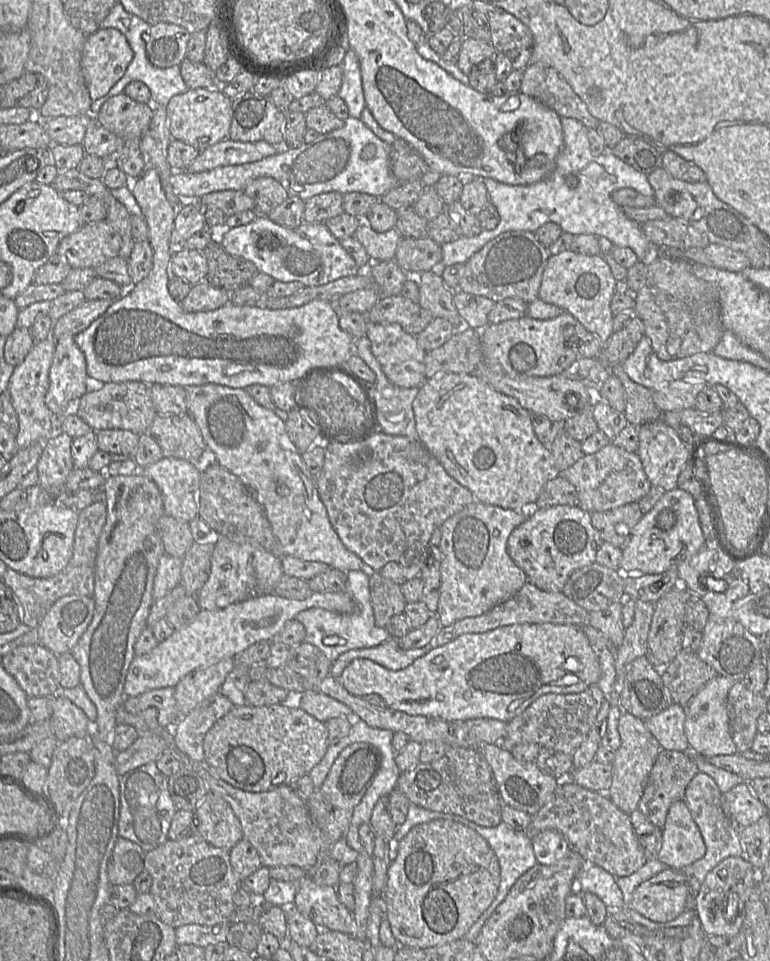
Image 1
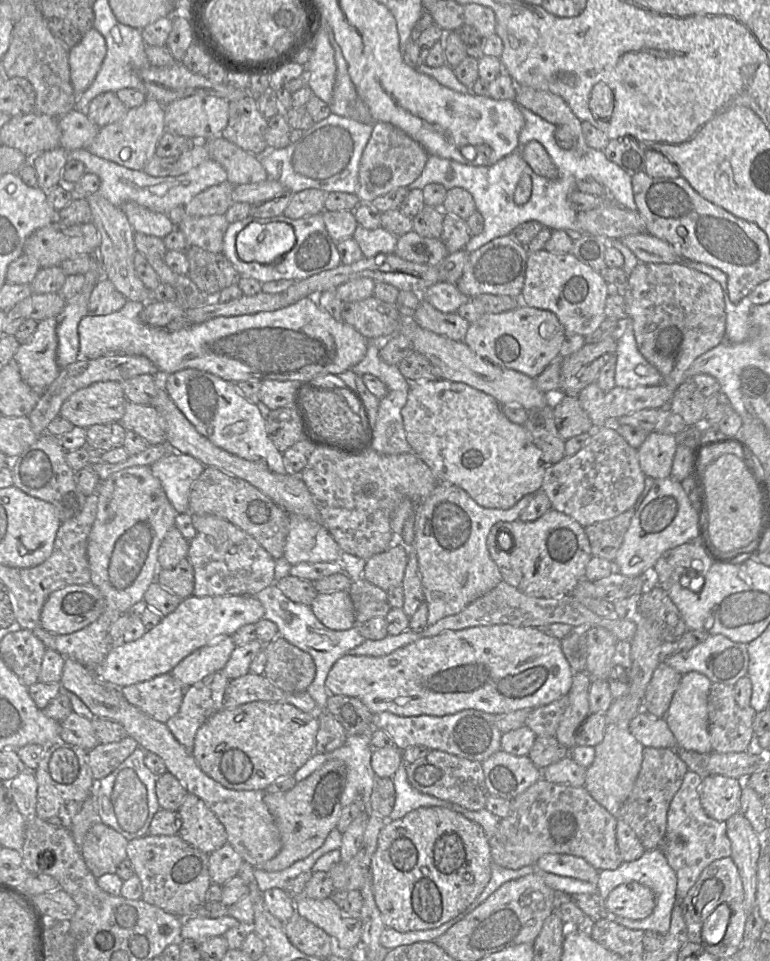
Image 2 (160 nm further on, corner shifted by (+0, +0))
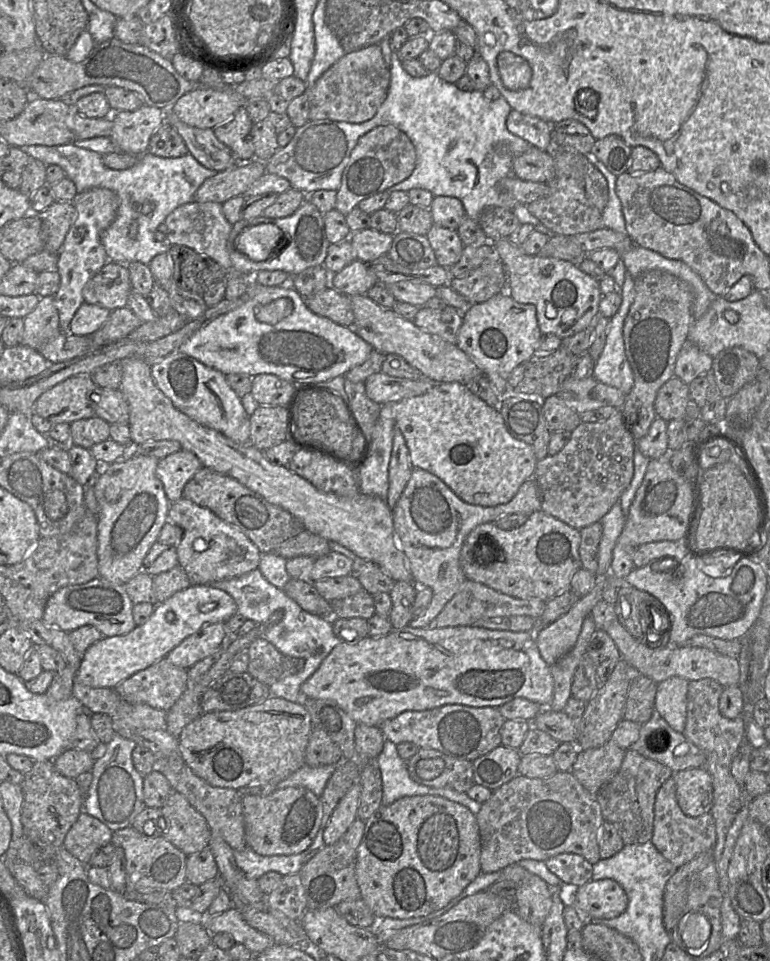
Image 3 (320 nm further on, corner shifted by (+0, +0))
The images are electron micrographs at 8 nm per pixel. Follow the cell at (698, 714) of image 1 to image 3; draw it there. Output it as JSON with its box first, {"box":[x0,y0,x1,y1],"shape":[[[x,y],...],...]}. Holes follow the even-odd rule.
{"box":[655,676,690,733],"shape":[[[673,676],[658,683],[655,712],[675,731],[683,733],[686,725],[686,696],[690,681]]]}

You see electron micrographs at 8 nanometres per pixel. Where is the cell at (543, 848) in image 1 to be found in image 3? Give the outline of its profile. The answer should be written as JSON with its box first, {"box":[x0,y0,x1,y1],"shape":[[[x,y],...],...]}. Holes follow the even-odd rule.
{"box":[544,853,593,888],"shape":[[[562,853],[544,862],[564,885],[577,888],[592,880],[593,866],[584,857],[574,853]]]}

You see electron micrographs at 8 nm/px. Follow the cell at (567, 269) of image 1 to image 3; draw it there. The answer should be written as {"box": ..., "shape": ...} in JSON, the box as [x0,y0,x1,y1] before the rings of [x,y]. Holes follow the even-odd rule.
{"box":[489,239,602,339],"shape":[[[509,239],[489,243],[506,269],[507,293],[518,303],[535,305],[538,325],[543,334],[554,334],[563,339],[596,321],[602,297],[598,280],[571,262],[526,254]]]}

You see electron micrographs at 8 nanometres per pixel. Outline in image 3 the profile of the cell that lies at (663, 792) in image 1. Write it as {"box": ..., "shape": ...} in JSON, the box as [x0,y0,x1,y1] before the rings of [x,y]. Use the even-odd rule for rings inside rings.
{"box":[595,749,674,845],"shape":[[[627,749],[618,772],[604,784],[595,799],[605,822],[613,824],[625,845],[651,841],[654,827],[654,803],[659,788],[674,775],[669,767]]]}

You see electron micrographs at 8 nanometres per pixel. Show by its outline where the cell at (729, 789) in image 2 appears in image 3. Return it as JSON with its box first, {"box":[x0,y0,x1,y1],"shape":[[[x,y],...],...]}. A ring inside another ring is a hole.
{"box":[672,768,713,817],"shape":[[[704,768],[677,771],[672,776],[676,783],[677,803],[690,817],[710,813],[713,804],[712,778]]]}

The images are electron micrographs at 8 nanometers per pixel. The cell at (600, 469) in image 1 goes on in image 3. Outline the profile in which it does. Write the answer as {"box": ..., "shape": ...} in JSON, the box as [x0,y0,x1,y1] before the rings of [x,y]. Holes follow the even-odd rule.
{"box":[534,410,636,530],"shape":[[[621,410],[604,421],[581,422],[560,452],[537,462],[534,478],[541,492],[541,509],[578,530],[599,522],[633,478],[636,447]]]}

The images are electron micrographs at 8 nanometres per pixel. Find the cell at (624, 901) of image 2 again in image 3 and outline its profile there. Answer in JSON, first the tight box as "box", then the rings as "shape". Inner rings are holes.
{"box":[570,879,628,919],"shape":[[[612,879],[590,880],[570,892],[570,905],[590,919],[612,919],[628,906],[628,897]]]}

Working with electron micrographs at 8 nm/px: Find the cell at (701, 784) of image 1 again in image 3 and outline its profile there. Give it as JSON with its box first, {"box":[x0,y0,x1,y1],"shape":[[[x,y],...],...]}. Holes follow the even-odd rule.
{"box":[651,777,716,867],"shape":[[[673,777],[659,788],[654,803],[654,827],[651,842],[675,867],[680,867],[699,854],[713,850],[716,843],[714,818],[710,813],[698,817],[685,815],[676,798],[676,783]]]}

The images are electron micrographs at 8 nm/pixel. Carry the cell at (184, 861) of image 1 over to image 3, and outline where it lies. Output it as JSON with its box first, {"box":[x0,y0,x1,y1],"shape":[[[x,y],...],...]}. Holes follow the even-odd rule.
{"box":[111,827,187,892],"shape":[[[127,827],[113,831],[111,844],[116,848],[121,848],[124,852],[127,888],[138,891],[172,892],[187,882],[187,855],[162,835],[156,837],[147,836],[132,827]]]}

